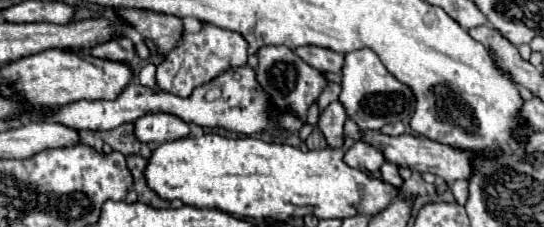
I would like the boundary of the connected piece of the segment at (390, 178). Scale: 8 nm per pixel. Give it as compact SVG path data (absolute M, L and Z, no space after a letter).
M383 163L381 173L383 173L383 179L385 179L387 183L391 183L391 185L395 185L395 187L401 187L401 185L403 185L403 179L401 179L401 175L397 173L397 167L395 167L393 163Z

